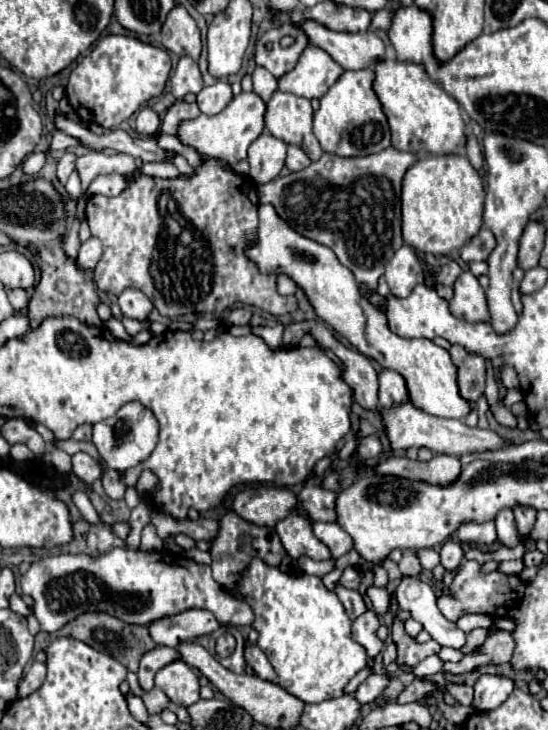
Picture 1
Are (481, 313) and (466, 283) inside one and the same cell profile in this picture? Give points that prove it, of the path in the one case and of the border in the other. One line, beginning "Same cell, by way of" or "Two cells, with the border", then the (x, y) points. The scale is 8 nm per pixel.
Same cell, by way of (475, 296)

